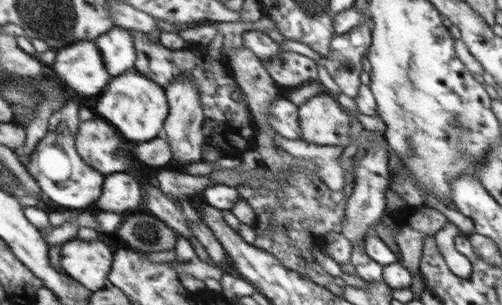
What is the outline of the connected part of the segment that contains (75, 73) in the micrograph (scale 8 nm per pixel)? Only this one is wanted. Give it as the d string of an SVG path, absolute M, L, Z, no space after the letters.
M87 38L57 49L52 68L67 89L83 97L97 95L112 79L100 49Z

